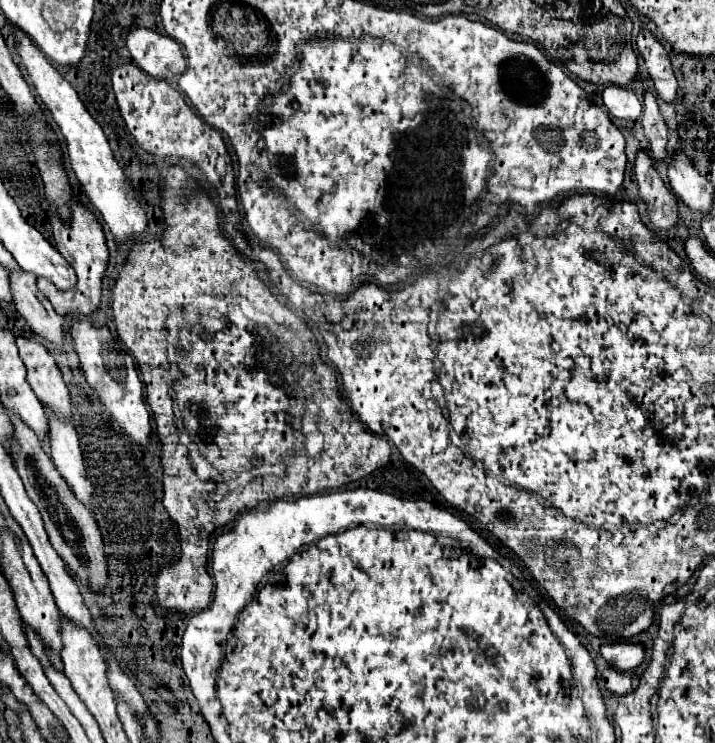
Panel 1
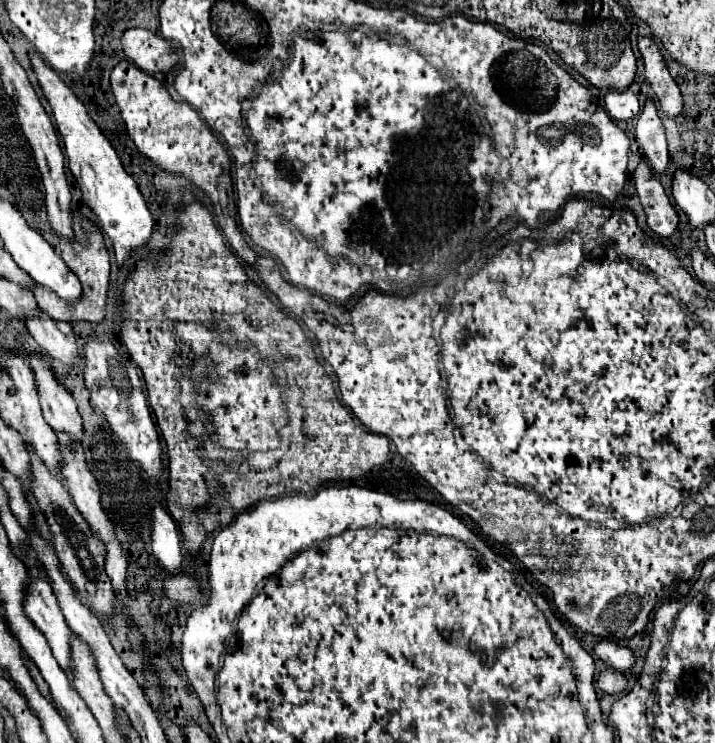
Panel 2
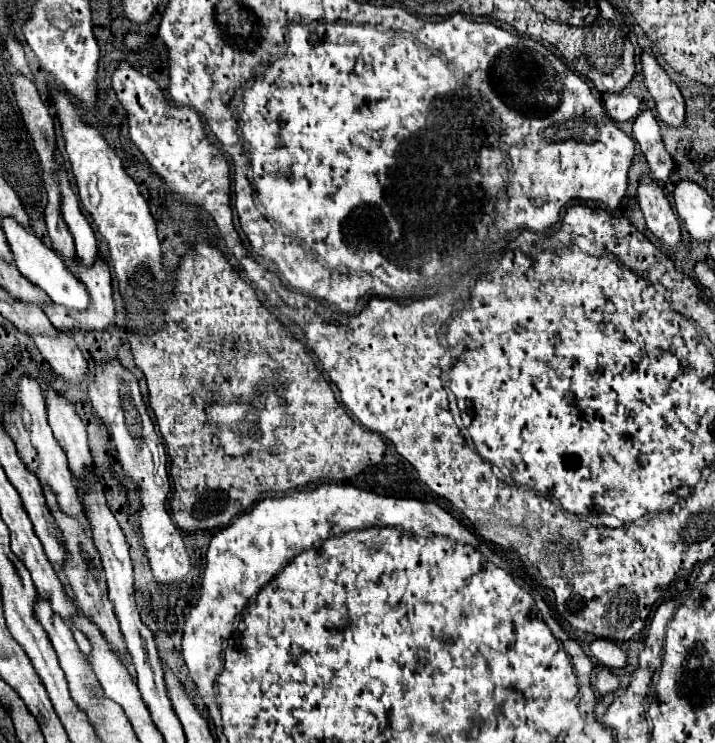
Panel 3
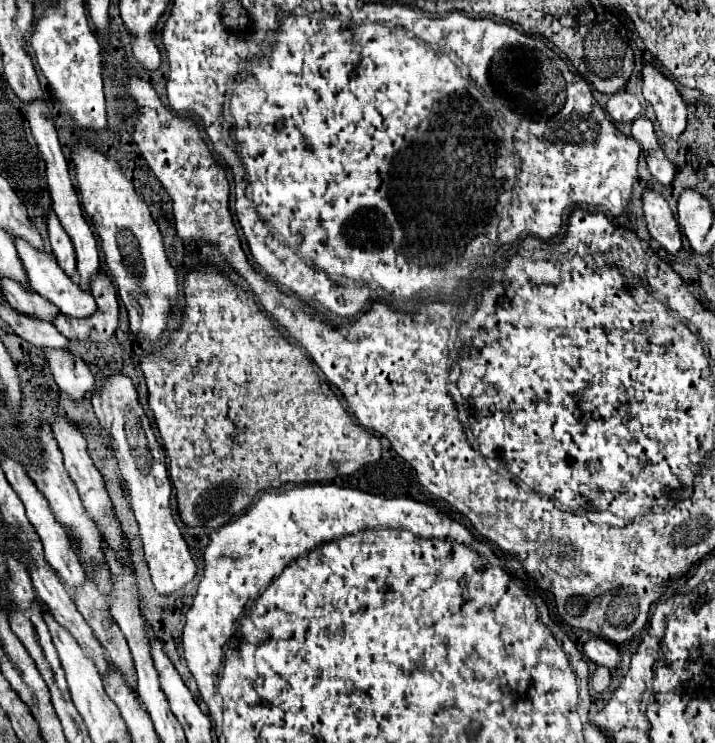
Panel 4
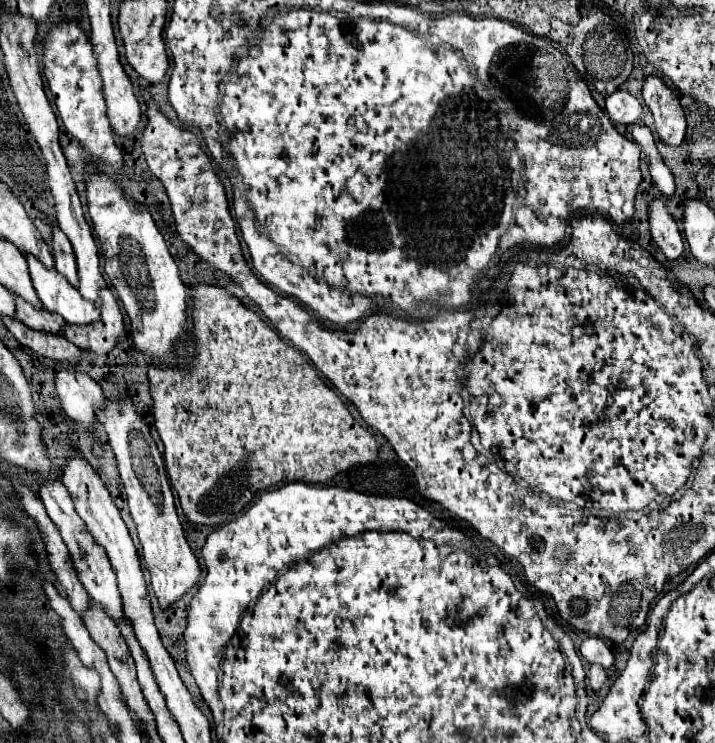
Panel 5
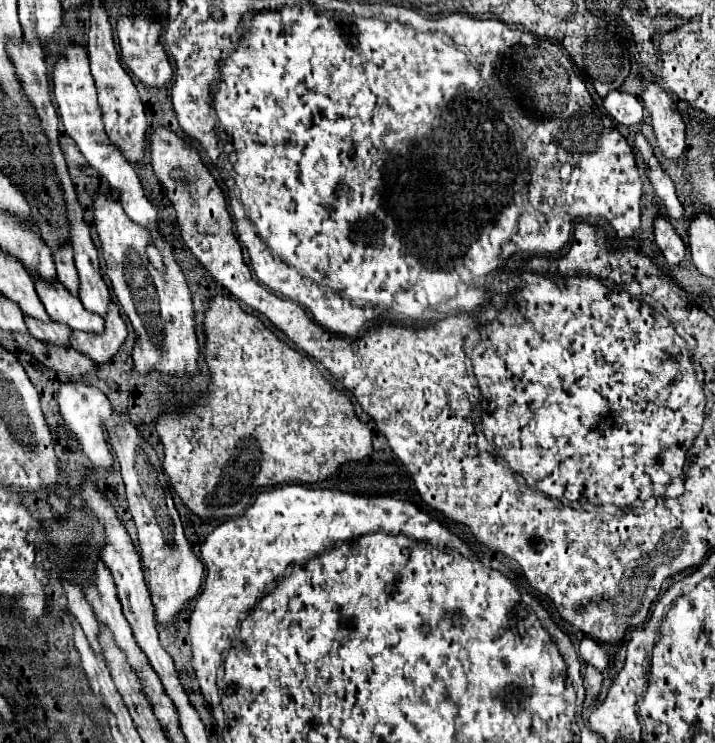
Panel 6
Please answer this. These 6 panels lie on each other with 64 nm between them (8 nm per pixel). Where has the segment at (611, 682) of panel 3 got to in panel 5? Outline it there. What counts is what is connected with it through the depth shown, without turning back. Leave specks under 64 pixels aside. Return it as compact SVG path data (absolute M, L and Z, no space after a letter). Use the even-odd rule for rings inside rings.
M592 666L590 668L590 688L594 690L594 692L598 692L602 686L604 686L604 682L606 682L606 670L602 668L602 666Z

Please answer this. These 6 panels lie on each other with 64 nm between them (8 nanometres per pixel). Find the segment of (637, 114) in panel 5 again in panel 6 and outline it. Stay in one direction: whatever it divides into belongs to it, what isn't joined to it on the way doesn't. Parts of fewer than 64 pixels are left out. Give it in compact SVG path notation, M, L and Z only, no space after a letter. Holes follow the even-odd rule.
M612 90L606 98L604 98L604 108L606 114L624 126L636 126L642 122L644 116L644 108L640 104L640 100L628 92L620 92L620 90Z

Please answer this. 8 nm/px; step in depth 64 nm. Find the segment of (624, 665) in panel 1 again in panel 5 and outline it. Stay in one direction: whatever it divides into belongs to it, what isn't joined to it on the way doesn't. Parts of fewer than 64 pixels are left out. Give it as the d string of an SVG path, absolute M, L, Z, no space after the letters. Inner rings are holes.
M588 636L582 642L580 654L584 656L586 662L600 664L602 668L610 668L614 664L614 652L612 652L612 648L602 638L596 638L596 636Z

